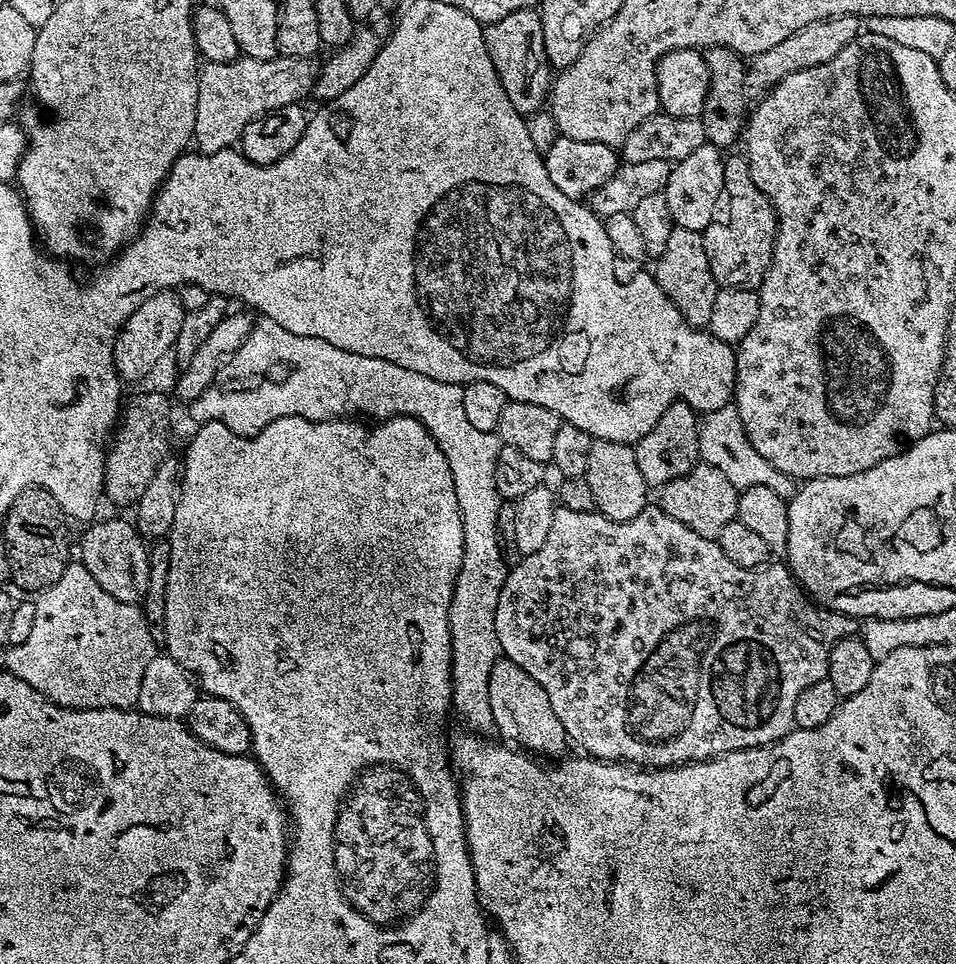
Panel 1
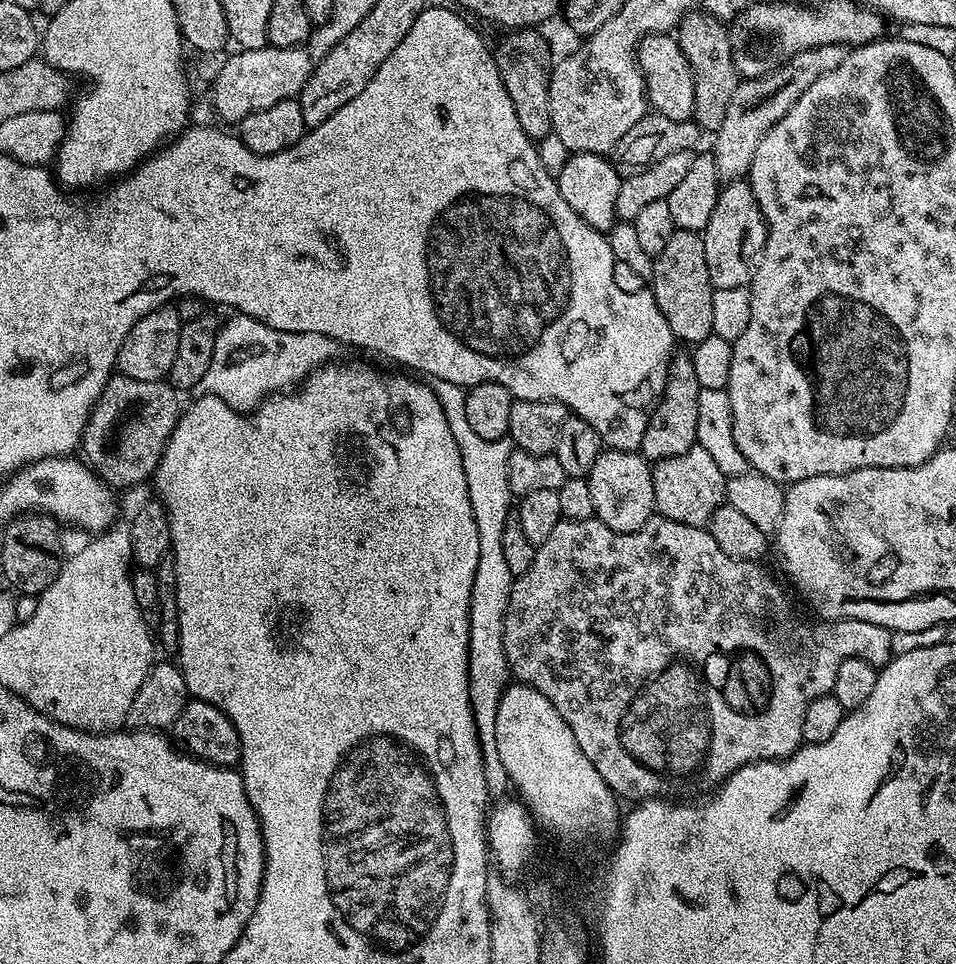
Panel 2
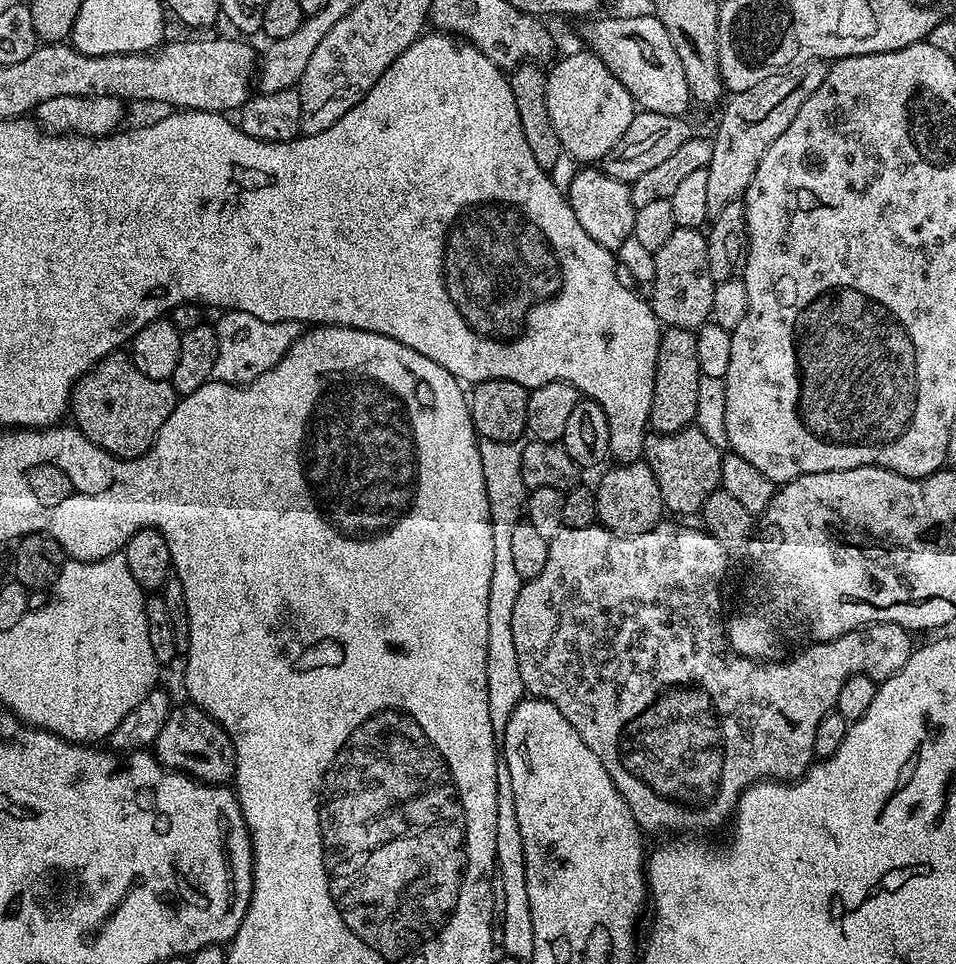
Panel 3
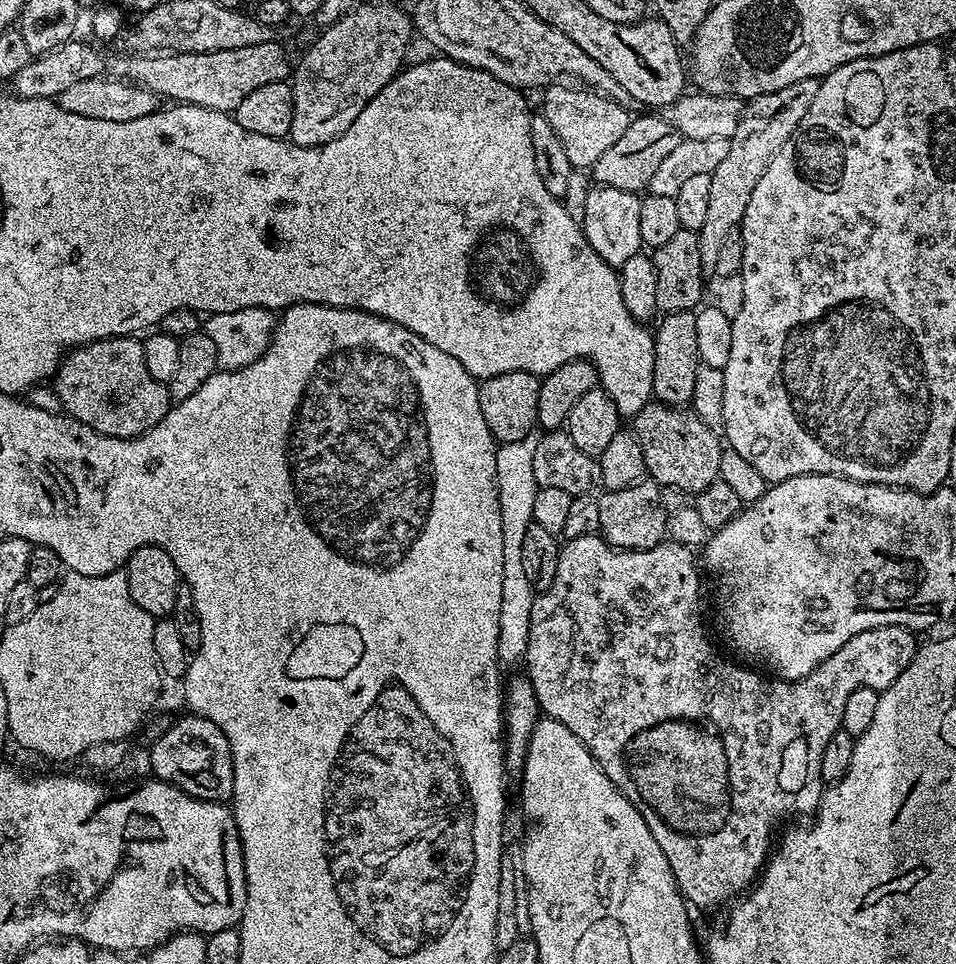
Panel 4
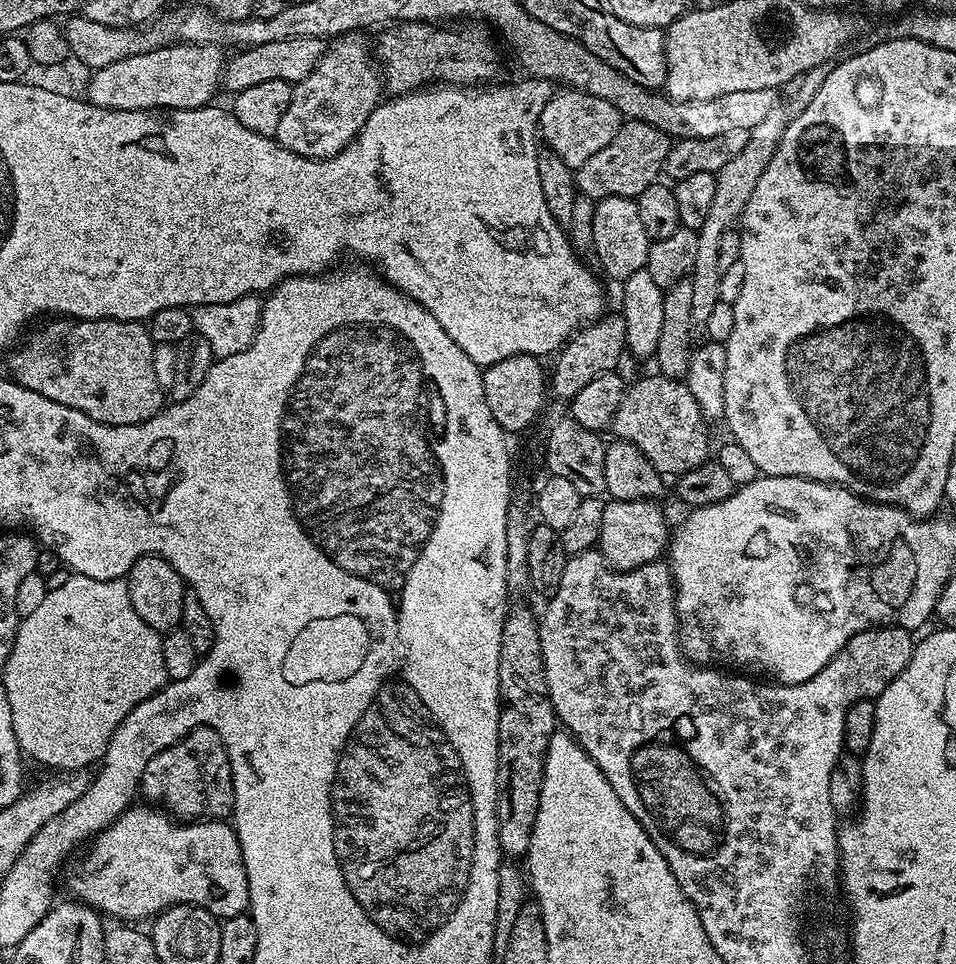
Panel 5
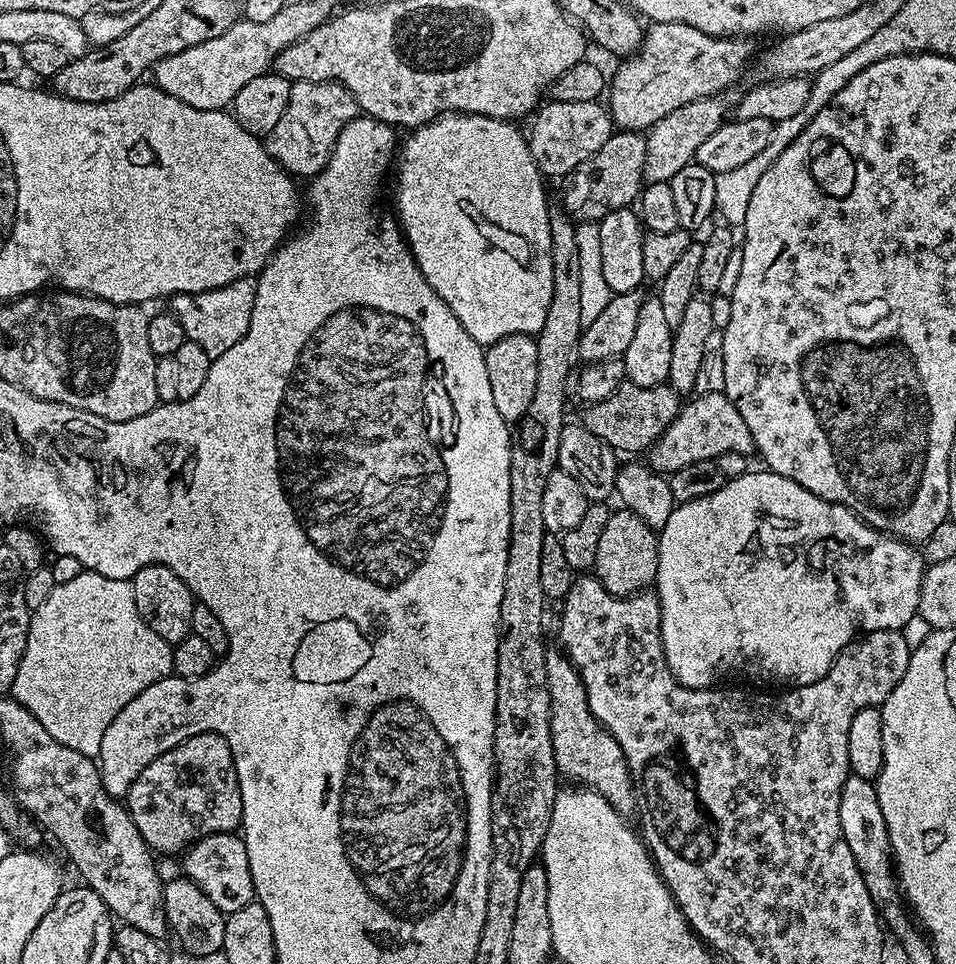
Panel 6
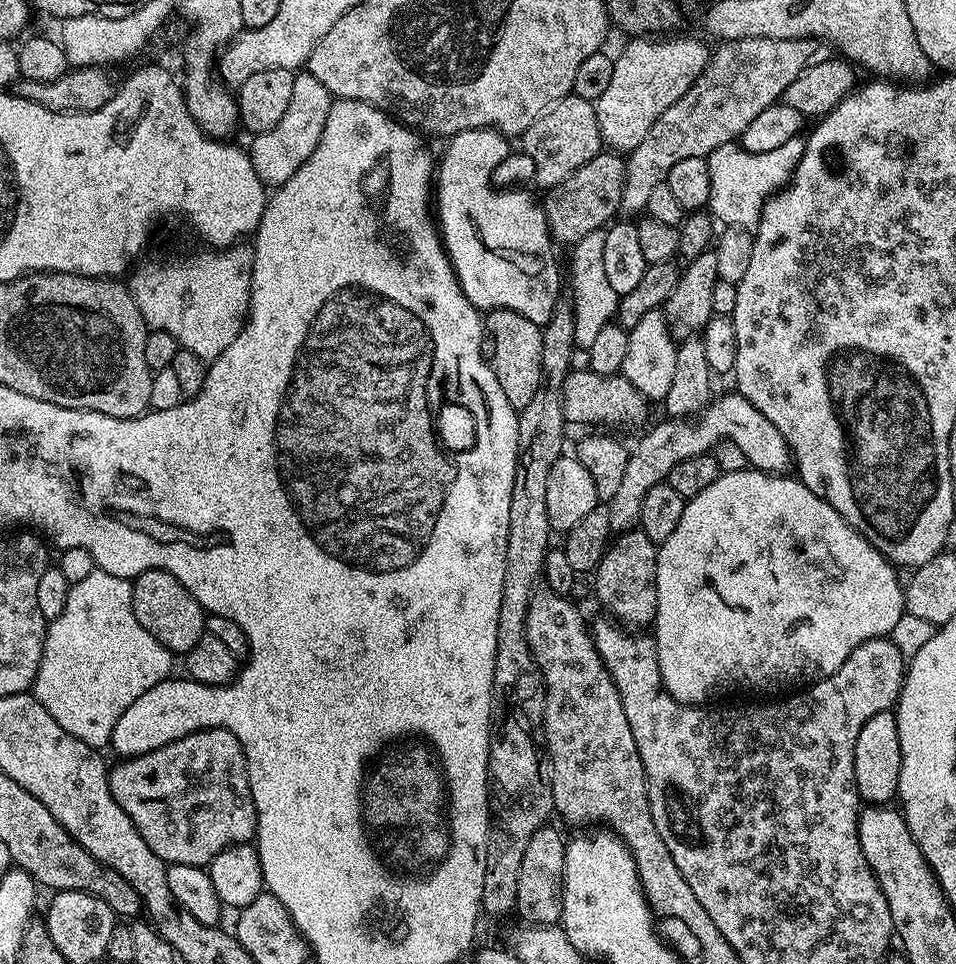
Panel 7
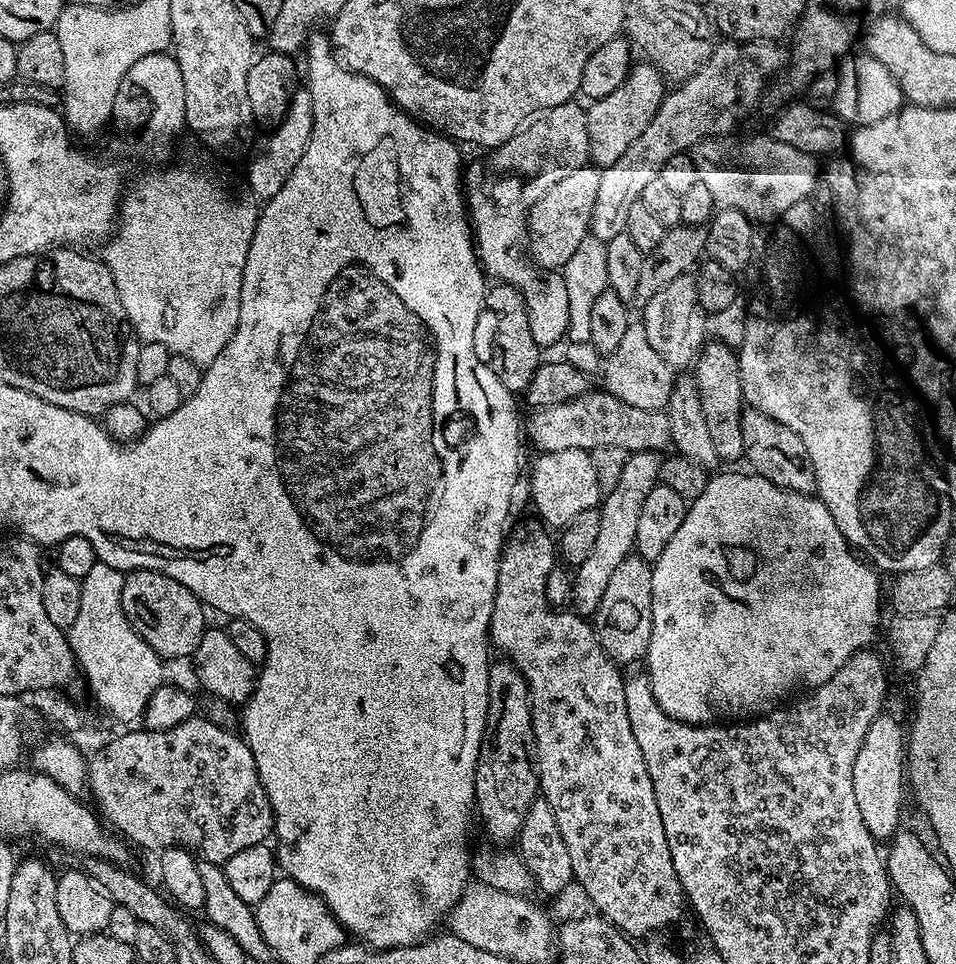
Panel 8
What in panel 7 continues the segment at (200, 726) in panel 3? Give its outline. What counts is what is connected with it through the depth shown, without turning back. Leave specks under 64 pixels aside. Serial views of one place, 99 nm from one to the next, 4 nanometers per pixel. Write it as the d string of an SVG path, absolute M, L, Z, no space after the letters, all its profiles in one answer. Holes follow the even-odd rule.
M202 728L189 736L180 736L178 742L163 744L158 750L150 750L141 756L129 756L121 759L119 763L120 765L117 768L113 767L108 773L110 791L114 794L114 802L118 802L118 806L122 806L122 810L126 810L126 814L130 814L130 822L134 822L138 834L142 834L146 846L150 846L150 850L154 854L158 854L158 858L164 861L165 865L185 864L186 866L204 868L211 864L212 859L222 850L226 850L235 844L247 844L255 837L256 807L250 794L244 748L238 742L238 738L234 738L234 734L230 734L230 730L225 728Z

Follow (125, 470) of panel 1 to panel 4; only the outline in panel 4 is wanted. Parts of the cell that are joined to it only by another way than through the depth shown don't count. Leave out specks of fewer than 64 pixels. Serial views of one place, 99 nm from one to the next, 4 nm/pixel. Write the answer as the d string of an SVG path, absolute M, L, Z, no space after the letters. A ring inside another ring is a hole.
M135 335L111 336L105 340L95 340L78 348L73 348L60 361L54 377L56 396L61 400L63 411L73 416L78 422L90 425L107 436L133 440L149 432L162 418L166 418L170 407L170 397L165 384L150 378L150 370L146 370L146 354L143 339Z

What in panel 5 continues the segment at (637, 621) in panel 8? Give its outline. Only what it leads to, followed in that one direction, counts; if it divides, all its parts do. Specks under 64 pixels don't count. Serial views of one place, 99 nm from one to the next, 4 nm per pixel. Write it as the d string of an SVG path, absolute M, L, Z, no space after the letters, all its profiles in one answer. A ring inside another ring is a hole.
M609 499L602 510L602 534L598 550L604 561L618 572L629 572L638 566L661 559L670 539L670 528L656 500Z

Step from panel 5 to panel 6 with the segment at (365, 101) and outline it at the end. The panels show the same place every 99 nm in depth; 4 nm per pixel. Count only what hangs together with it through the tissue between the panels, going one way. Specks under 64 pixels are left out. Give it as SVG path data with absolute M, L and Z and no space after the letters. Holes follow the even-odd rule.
M297 80L290 90L290 102L286 102L286 111L282 118L278 118L274 130L263 137L264 149L270 154L270 158L274 158L274 162L278 162L288 171L289 176L311 178L326 166L338 142L338 134L357 115L356 100L350 90L346 90L336 81Z

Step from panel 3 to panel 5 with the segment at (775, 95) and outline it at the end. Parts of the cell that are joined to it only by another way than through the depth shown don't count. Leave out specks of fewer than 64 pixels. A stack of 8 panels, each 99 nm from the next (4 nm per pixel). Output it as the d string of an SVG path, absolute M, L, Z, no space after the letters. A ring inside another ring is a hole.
M777 106L770 110L770 114L763 119L758 126L754 126L748 133L748 142L722 166L722 170L716 173L716 185L714 186L714 203L710 206L710 214L706 222L696 233L698 238L698 251L694 257L694 266L690 273L690 279L694 286L694 307L692 312L692 327L696 330L707 329L710 322L710 314L714 306L720 304L720 259L718 258L718 246L722 246L722 234L729 230L743 217L746 202L750 202L750 194L754 194L754 186L758 186L758 178L762 178L762 170L770 166L770 158L774 158L776 148L788 129L790 112L783 106Z

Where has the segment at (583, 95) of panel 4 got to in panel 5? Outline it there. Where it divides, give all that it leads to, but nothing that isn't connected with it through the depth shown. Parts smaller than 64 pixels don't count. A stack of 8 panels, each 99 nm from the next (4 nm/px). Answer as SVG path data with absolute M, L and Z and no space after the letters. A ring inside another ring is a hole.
M560 90L557 96L556 93L549 95L546 106L540 112L538 136L547 148L562 158L562 162L566 162L566 166L575 170L582 166L582 162L598 154L598 150L610 146L621 123L620 111L603 98L594 98L594 94L575 90Z

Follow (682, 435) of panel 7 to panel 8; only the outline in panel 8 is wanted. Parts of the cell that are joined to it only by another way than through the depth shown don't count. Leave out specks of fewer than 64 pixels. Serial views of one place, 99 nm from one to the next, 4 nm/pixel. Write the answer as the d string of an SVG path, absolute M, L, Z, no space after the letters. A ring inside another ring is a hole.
M745 407L742 414L742 442L744 460L755 475L774 482L774 486L784 488L787 492L816 492L816 475L810 454L806 454L802 439L790 430L790 426L784 426L782 422L770 418L770 414L762 414L762 410ZM633 452L629 455L626 467L618 481L618 486L610 490L603 497L599 507L602 523L598 529L598 539L594 541L594 550L586 562L575 565L572 577L572 603L571 607L579 615L588 618L595 613L597 606L602 602L602 594L606 594L606 586L614 570L627 556L633 555L638 534L638 517L642 515L642 505L650 490L654 490L660 483L660 452Z

